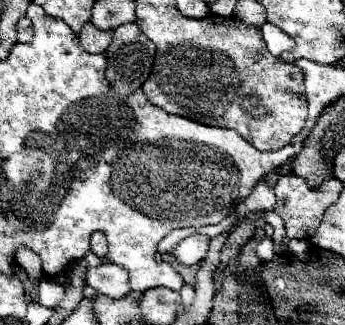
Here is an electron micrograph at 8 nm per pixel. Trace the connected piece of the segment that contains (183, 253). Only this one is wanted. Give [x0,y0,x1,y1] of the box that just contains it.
[169,234,209,266]

